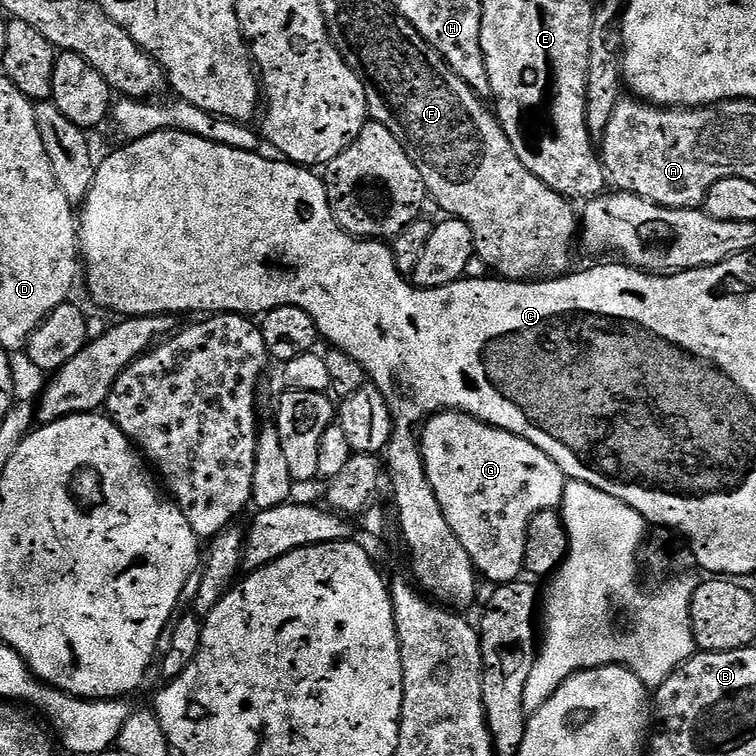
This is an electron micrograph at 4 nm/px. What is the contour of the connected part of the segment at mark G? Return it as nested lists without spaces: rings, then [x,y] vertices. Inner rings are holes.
[[[441,410],[427,417],[423,428],[424,433],[419,433],[418,439],[428,481],[446,514],[446,522],[450,522],[450,530],[454,530],[466,554],[470,554],[477,573],[483,579],[485,576],[493,580],[496,586],[521,579],[525,571],[526,538],[532,515],[539,511],[551,512],[564,503],[566,477],[563,470],[528,440],[492,428],[489,424],[481,424],[462,412]]]

